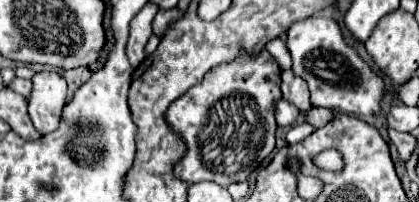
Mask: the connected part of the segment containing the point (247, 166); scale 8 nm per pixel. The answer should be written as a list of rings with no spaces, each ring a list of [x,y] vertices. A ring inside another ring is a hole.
[[[263,50],[261,54],[241,52],[233,62],[215,66],[199,82],[199,86],[189,88],[181,98],[177,98],[167,110],[169,128],[179,134],[187,146],[185,154],[175,162],[173,174],[187,184],[195,182],[215,182],[219,186],[229,186],[233,182],[243,182],[247,176],[267,158],[275,148],[275,116],[273,108],[281,100],[281,68],[273,56]]]

